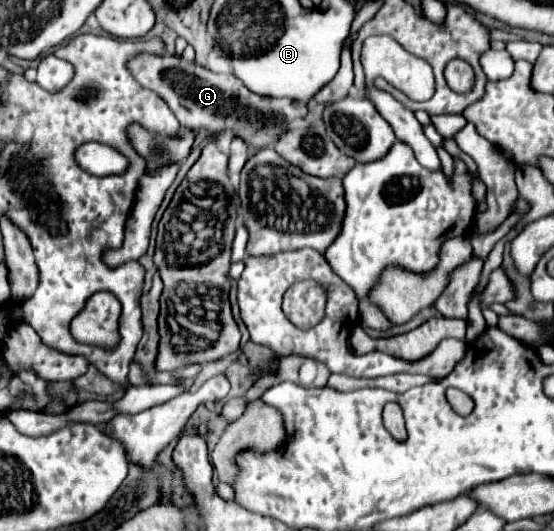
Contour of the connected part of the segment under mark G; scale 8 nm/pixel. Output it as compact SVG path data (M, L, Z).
M136 54L126 66L140 86L156 92L170 106L184 128L210 130L214 136L220 132L238 134L240 138L246 138L250 150L272 146L278 140L278 134L284 132L284 120L304 118L308 112L308 104L304 102L254 94L236 76L214 74L202 66L182 60L180 56Z

